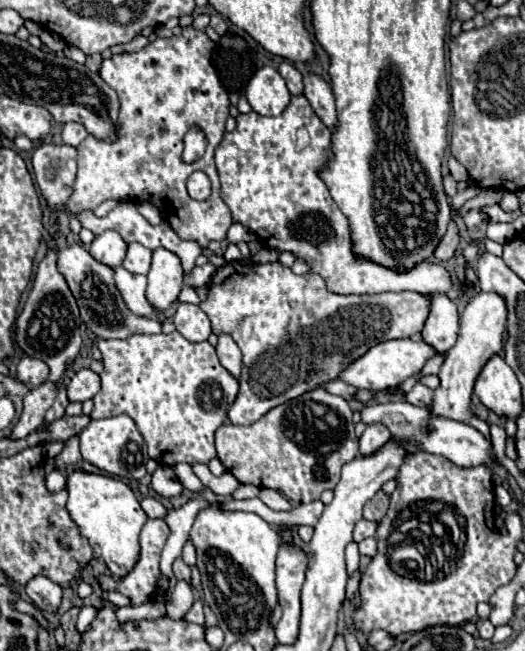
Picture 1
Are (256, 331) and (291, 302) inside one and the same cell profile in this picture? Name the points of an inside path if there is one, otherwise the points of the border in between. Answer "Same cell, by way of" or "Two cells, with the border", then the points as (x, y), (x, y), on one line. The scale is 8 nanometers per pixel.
Same cell, by way of (261, 332), (284, 316), (296, 310)

